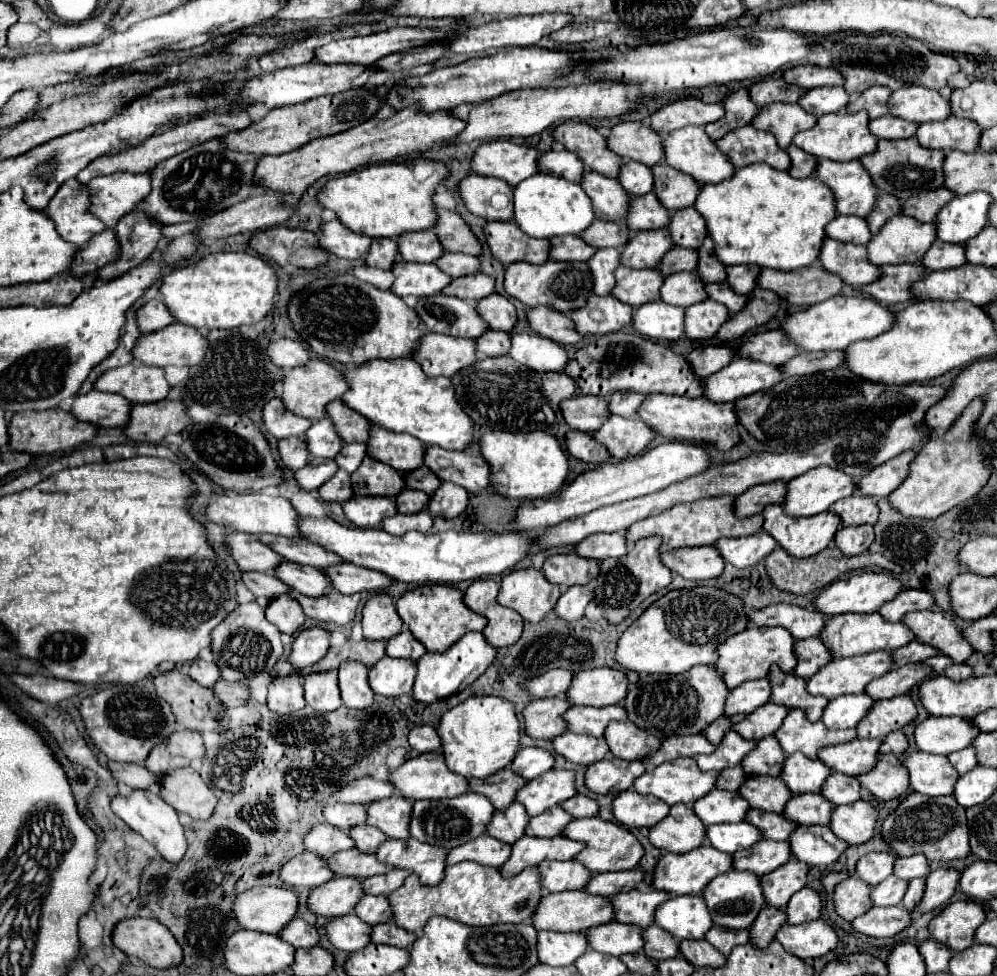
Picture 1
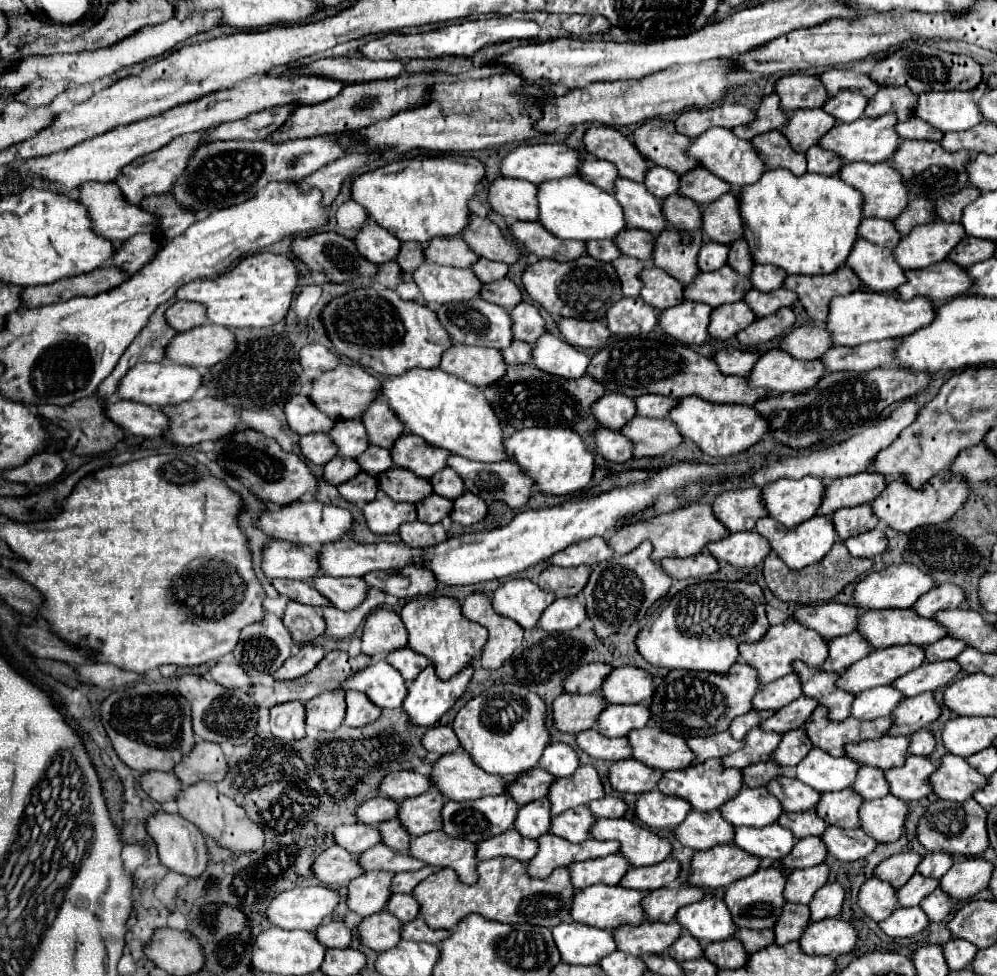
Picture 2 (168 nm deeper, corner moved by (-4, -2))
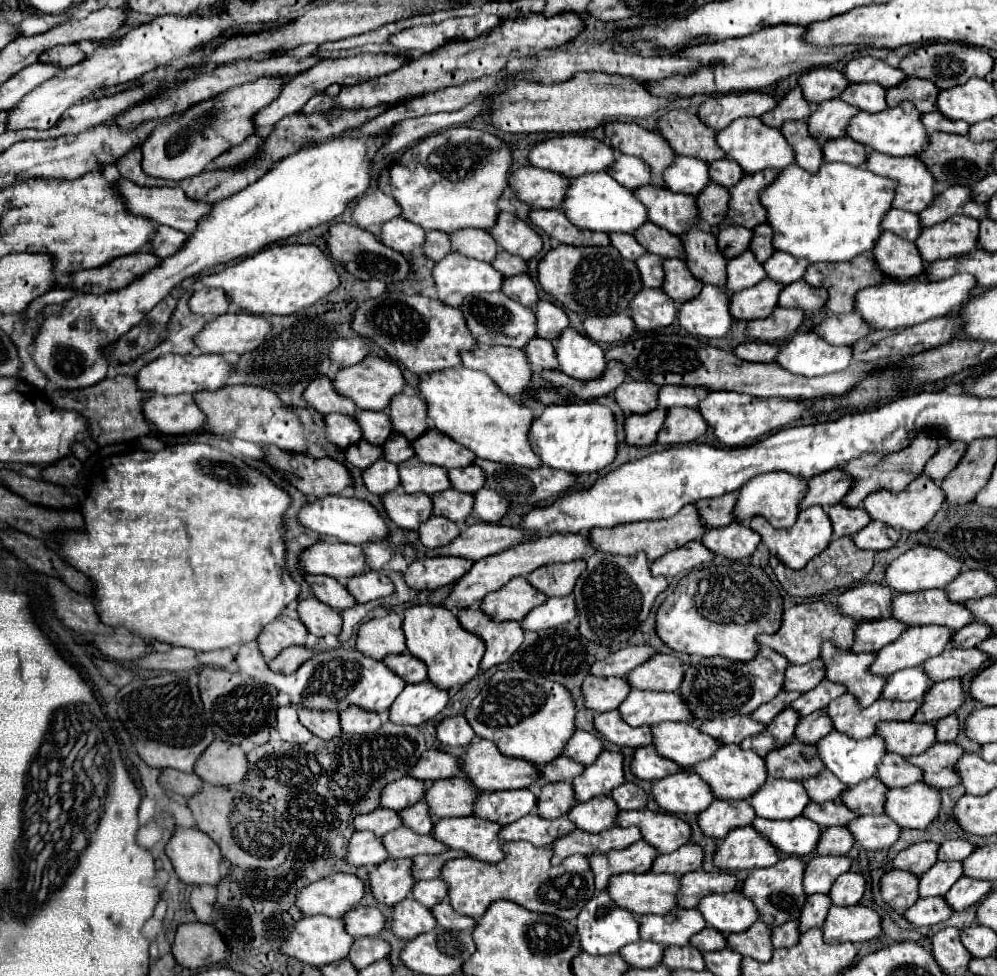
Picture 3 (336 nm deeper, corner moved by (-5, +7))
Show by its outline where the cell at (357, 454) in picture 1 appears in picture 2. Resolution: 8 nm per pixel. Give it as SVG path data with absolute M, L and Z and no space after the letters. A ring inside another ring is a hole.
M369 446L367 452L357 458L357 462L361 464L361 468L367 474L373 474L373 476L377 476L377 474L389 470L389 466L393 466L389 450L387 448L379 448L379 446Z

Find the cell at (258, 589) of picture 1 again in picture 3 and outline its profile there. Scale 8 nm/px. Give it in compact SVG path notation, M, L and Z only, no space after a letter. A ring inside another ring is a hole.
M304 575L304 579L308 581L310 591L318 601L322 601L338 611L348 609L350 605L356 603L354 597L350 597L350 593L346 593L346 587L342 583L338 583L336 579L330 579L326 575Z

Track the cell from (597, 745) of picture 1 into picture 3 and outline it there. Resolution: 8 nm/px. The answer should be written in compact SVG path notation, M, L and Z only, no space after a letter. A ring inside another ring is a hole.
M618 711L594 715L594 729L610 743L620 747L644 747L650 745L650 727L630 727L618 719Z

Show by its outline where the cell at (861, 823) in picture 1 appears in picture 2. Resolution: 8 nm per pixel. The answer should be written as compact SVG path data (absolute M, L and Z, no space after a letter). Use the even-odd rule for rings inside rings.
M893 794L885 798L867 800L861 810L861 828L879 842L895 842L905 832L909 804Z

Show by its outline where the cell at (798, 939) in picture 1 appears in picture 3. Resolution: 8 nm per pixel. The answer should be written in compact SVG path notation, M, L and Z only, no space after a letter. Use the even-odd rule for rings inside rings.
M864 905L832 907L822 925L824 943L860 943L878 937L880 917Z

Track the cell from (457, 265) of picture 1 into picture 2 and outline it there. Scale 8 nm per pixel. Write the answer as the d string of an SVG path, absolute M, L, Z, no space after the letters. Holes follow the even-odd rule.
M481 258L481 260L473 266L473 272L477 274L477 278L481 278L483 284L489 284L489 282L495 282L495 280L505 278L507 272L509 272L509 266L507 266L505 262L493 262L493 260Z

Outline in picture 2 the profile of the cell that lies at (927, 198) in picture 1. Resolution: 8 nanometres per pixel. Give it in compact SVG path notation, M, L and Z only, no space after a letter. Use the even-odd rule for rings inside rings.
M969 186L953 196L943 196L935 202L935 210L937 210L937 216L941 222L959 222L961 220L961 210L977 200L981 196L981 190L977 190L975 186Z

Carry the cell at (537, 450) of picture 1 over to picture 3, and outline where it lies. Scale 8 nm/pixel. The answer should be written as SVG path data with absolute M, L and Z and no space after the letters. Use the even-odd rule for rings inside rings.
M598 403L582 405L552 405L530 425L530 441L538 447L544 465L562 469L574 475L588 475L602 471L616 457L616 427L614 413Z

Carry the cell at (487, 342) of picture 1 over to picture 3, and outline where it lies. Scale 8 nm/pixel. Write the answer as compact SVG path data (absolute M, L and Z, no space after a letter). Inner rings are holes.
M534 337L526 343L524 347L524 353L526 353L526 359L528 363L532 365L532 369L556 369L558 361L554 361L554 353L552 353L552 343L546 341L546 339L540 339L540 337Z

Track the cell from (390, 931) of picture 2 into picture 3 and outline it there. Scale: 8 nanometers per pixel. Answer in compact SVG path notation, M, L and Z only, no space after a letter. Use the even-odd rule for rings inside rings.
M406 897L392 909L392 933L404 941L434 929L434 917L430 917L430 909Z

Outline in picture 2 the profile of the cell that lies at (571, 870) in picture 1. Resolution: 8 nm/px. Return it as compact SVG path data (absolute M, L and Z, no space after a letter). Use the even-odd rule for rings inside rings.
M613 854L613 856L585 860L585 862L573 862L569 866L571 882L573 886L577 886L577 890L593 884L619 884L629 868L631 868L629 860L625 860L623 854Z

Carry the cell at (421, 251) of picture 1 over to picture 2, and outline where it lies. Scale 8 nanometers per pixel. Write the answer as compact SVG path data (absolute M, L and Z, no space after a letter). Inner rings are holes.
M461 236L433 238L425 250L425 256L431 262L457 268L471 268L479 260L479 256L469 248L469 244Z

